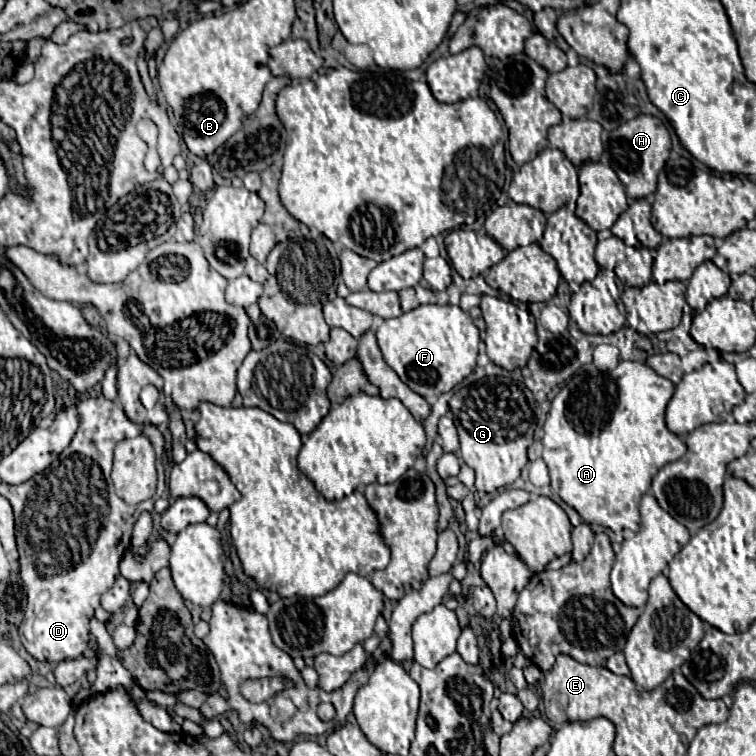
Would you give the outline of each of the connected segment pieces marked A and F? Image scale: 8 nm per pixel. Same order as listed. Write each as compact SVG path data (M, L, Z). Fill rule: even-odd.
M620 362L608 372L582 366L552 400L542 438L542 458L550 470L552 490L556 490L558 496L580 514L594 533L604 532L607 528L614 530L616 541L613 543L622 543L638 532L638 504L648 492L654 474L668 462L674 462L686 454L686 444L672 434L664 422L666 404L672 394L674 384L656 374L648 364Z
M418 306L398 318L382 320L376 328L376 338L386 364L420 396L440 396L476 368L480 334L470 314L460 306Z

